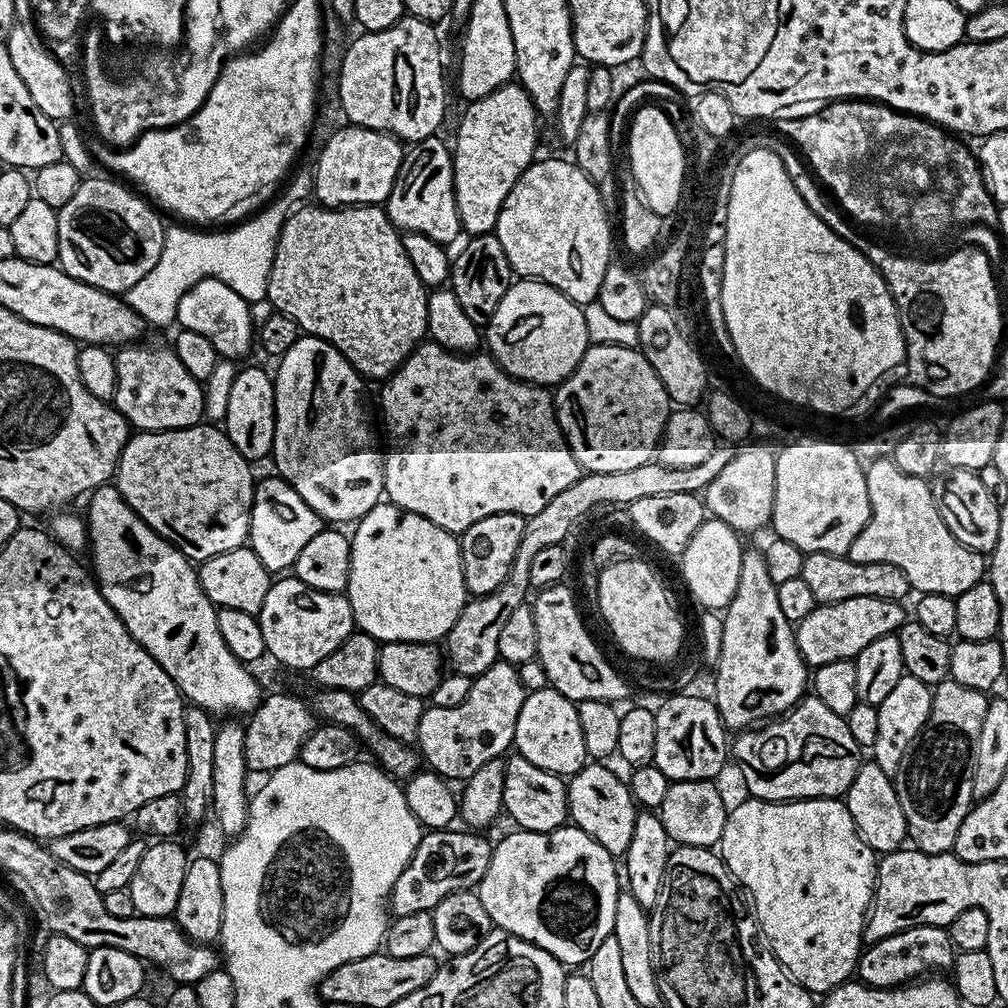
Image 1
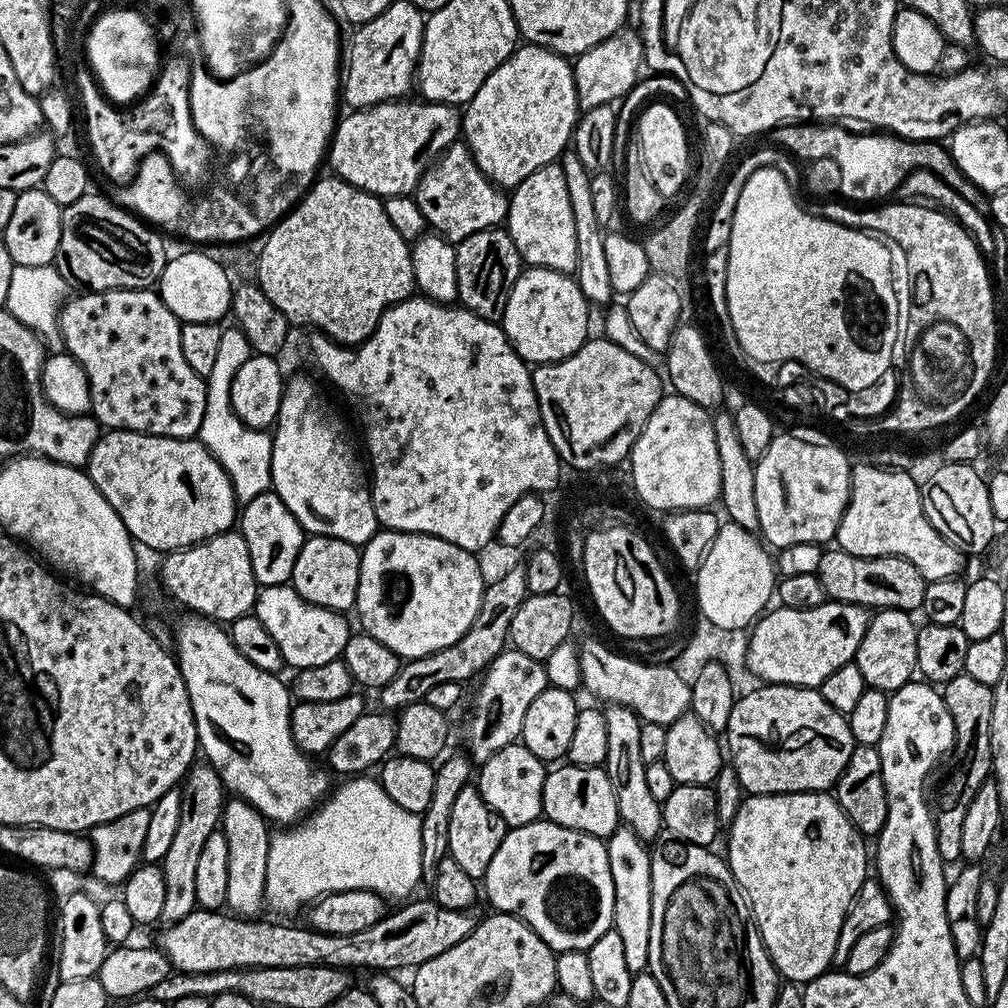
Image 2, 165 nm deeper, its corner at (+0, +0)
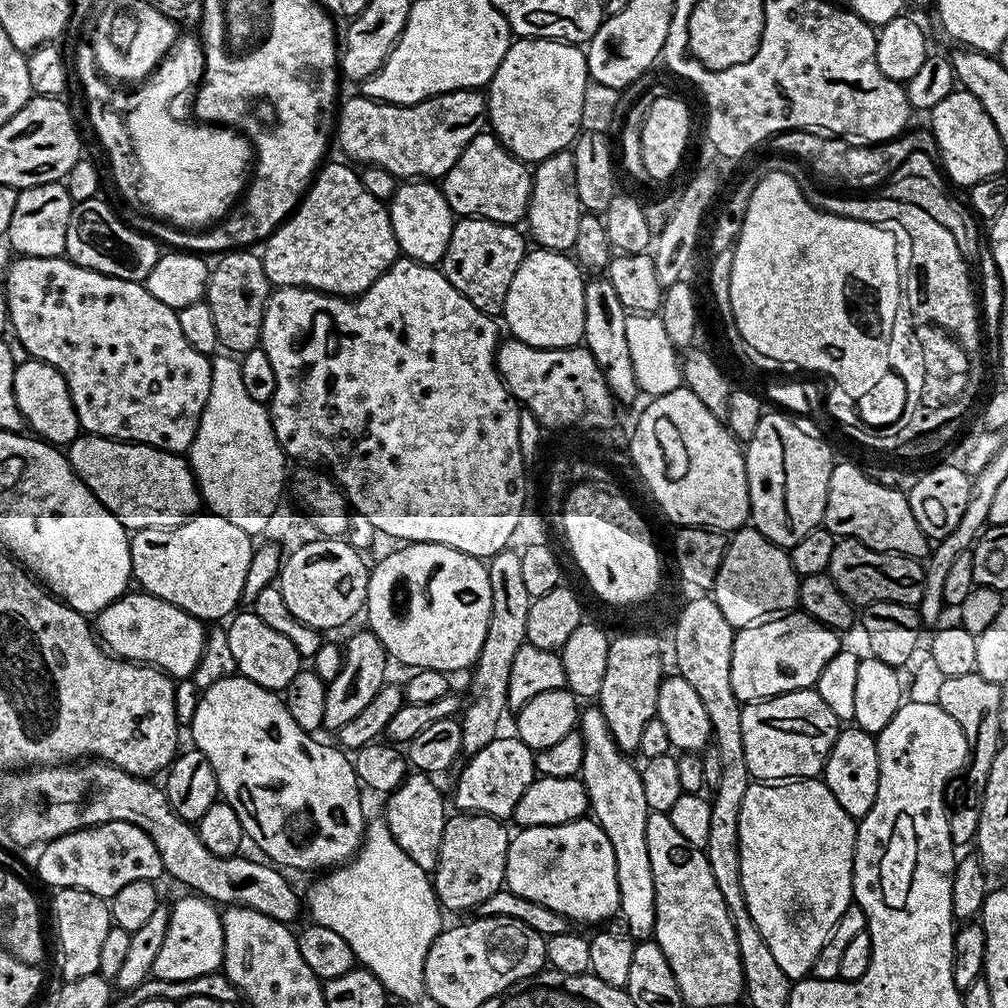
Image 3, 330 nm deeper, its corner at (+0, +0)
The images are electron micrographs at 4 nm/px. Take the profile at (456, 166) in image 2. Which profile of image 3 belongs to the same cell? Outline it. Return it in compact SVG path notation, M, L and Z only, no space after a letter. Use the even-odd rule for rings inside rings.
M485 130L470 138L458 162L454 162L443 176L442 187L453 217L476 216L480 220L516 226L528 215L532 172L529 165L508 151L492 131Z

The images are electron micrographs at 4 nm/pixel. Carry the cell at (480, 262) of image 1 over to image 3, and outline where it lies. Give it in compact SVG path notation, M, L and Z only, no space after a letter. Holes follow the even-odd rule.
M476 216L457 219L452 225L450 242L438 267L450 282L450 286L454 286L454 290L461 292L487 316L496 318L503 313L506 290L510 290L510 281L514 279L518 266L522 266L524 261L525 233L520 233L520 230L510 224L480 220Z

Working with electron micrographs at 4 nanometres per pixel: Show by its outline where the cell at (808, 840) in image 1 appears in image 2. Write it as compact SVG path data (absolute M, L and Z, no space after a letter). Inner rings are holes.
M827 791L745 795L727 832L726 863L748 901L764 949L777 973L785 981L801 986L824 975L833 967L834 946L838 946L842 922L848 916L858 890L870 876L870 852L864 849L865 837L840 809L835 795Z

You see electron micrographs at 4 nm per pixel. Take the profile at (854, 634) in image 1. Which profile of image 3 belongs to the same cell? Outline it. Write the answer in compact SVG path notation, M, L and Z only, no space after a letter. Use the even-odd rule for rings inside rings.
M776 614L739 629L730 658L730 686L734 686L734 694L741 702L755 702L812 688L818 674L826 670L826 662L842 650L836 636L837 629L827 628L803 614Z

